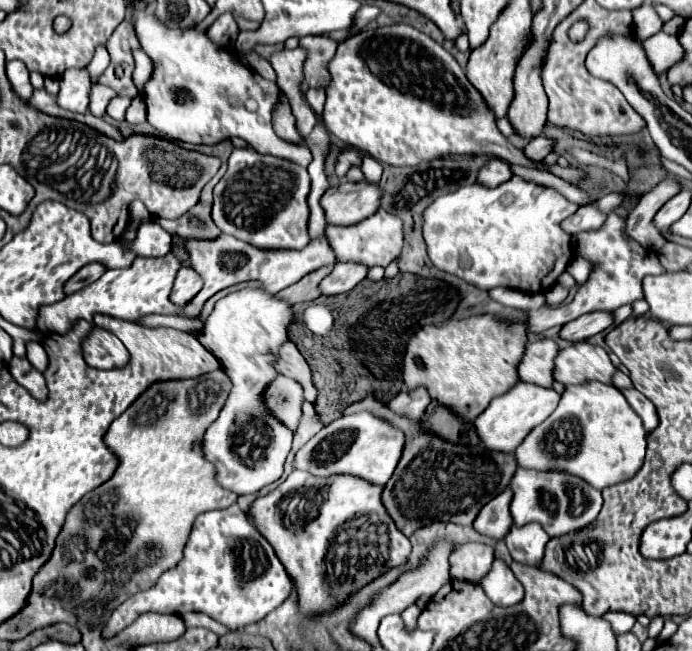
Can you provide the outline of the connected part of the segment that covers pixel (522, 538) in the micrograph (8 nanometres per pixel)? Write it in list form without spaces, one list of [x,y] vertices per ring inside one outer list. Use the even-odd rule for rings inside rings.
[[[530,523],[524,527],[514,525],[504,541],[514,561],[532,565],[532,567],[540,567],[550,535],[546,535],[546,531],[542,531],[538,523]]]

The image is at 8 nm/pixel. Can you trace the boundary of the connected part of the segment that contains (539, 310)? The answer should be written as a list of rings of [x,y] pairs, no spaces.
[[[612,191],[612,193],[598,199],[596,207],[598,207],[600,213],[606,215],[606,221],[600,229],[582,231],[582,233],[572,235],[574,257],[582,257],[582,259],[590,261],[590,265],[592,265],[588,281],[578,289],[572,303],[552,309],[552,307],[546,305],[544,293],[526,293],[526,291],[504,289],[504,287],[496,287],[496,289],[488,291],[488,295],[494,301],[498,301],[506,307],[516,307],[516,309],[528,311],[530,329],[536,331],[536,333],[546,331],[554,325],[566,325],[566,323],[570,323],[570,321],[574,321],[574,319],[578,319],[580,315],[586,315],[586,313],[614,311],[614,309],[618,309],[626,303],[634,303],[636,299],[642,299],[642,279],[646,275],[660,275],[664,271],[662,271],[654,251],[644,249],[642,245],[634,243],[632,239],[628,239],[624,235],[624,221],[614,213],[614,207],[618,207],[622,203],[622,199],[618,199],[618,195],[622,195],[622,191]]]

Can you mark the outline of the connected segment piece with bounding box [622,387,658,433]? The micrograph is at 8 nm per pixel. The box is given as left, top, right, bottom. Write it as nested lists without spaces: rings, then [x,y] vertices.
[[[634,387],[632,389],[622,389],[622,395],[626,397],[626,401],[630,403],[630,407],[640,415],[646,431],[650,433],[656,425],[658,425],[658,415],[656,415],[656,409],[652,405],[652,401],[648,401],[640,391],[636,391]]]

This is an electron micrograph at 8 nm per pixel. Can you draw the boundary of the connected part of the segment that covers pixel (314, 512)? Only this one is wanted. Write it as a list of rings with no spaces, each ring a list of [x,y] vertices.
[[[292,471],[276,489],[254,499],[254,503],[250,505],[250,511],[246,515],[262,533],[262,537],[274,547],[278,559],[290,575],[298,593],[298,611],[304,617],[332,613],[376,577],[408,561],[412,545],[386,513],[384,505],[380,503],[380,493],[382,487],[358,477],[336,475],[328,479],[318,479],[312,477],[308,471]]]

